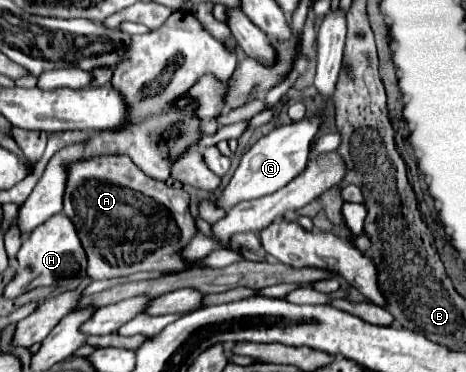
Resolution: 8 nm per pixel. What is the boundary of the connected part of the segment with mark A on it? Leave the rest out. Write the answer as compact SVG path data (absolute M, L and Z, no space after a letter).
M103 155L69 165L63 213L75 223L81 243L85 245L89 259L87 273L91 279L127 277L137 271L183 271L185 261L177 253L197 233L195 221L189 215L189 195L183 189L175 189L173 195L173 187L165 181L149 179L127 155Z

